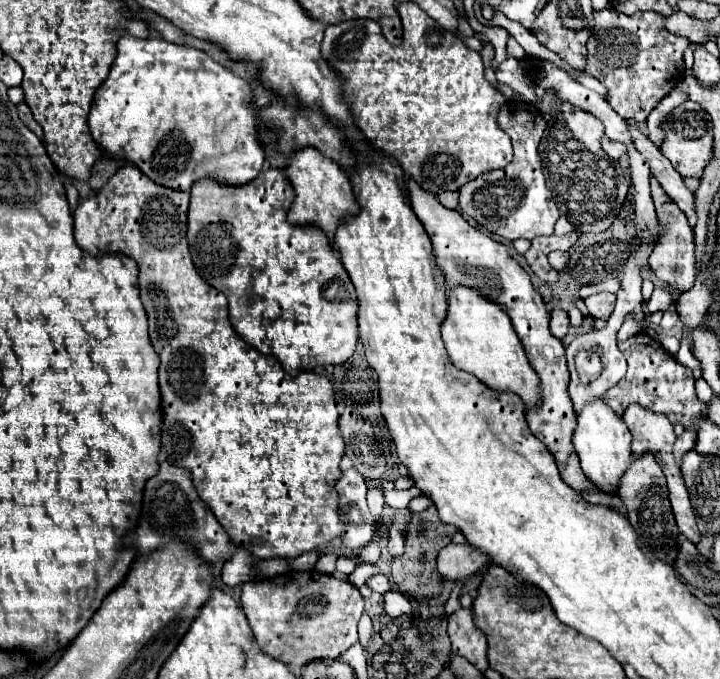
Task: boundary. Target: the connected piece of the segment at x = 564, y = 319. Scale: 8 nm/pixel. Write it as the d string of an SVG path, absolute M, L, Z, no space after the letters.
M555 308L551 312L551 332L553 332L553 336L565 338L567 330L569 330L569 316L567 316L567 312L561 310L561 308Z

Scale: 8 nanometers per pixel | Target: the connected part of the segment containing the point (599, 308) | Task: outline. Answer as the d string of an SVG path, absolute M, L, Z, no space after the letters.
M599 292L599 294L593 294L593 296L585 298L585 304L587 304L587 310L593 318L607 320L609 314L613 312L613 306L615 306L615 294Z

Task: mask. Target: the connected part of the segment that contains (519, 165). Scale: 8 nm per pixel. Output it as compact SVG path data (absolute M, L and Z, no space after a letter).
M507 100L499 112L497 122L511 138L513 160L505 168L483 172L481 176L461 186L459 208L481 228L511 242L517 238L533 240L535 236L553 234L553 226L559 220L561 212L557 210L557 204L545 186L543 166L537 150L539 140L547 128L547 120L533 104Z

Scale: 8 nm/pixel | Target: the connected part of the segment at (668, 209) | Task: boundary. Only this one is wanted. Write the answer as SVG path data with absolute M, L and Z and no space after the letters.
M651 178L651 194L653 194L655 208L657 208L659 224L661 224L661 236L659 236L659 244L655 246L655 250L649 256L649 266L655 270L659 280L671 284L679 292L687 292L687 290L693 288L695 274L697 274L693 228L689 226L685 214L667 198L667 194L661 190L661 186L659 186L659 182L655 178Z

